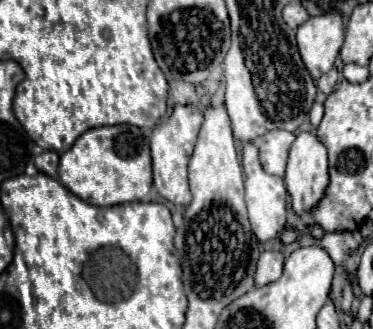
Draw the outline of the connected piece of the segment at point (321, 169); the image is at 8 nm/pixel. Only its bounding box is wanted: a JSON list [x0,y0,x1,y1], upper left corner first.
[284,132,328,216]

